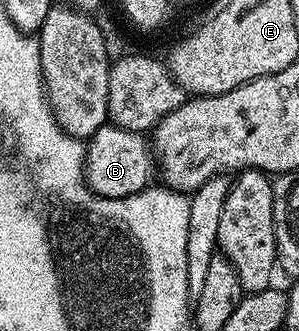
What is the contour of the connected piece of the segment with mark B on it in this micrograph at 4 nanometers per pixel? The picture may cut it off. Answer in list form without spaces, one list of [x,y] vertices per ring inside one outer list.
[[[106,122],[95,130],[85,146],[85,183],[96,196],[123,198],[136,192],[146,191],[155,176],[155,157],[151,144],[140,132],[121,128]]]

